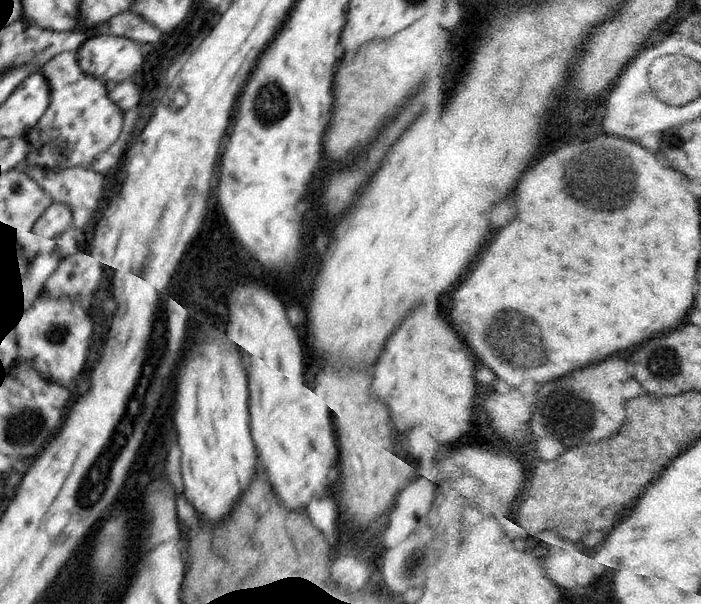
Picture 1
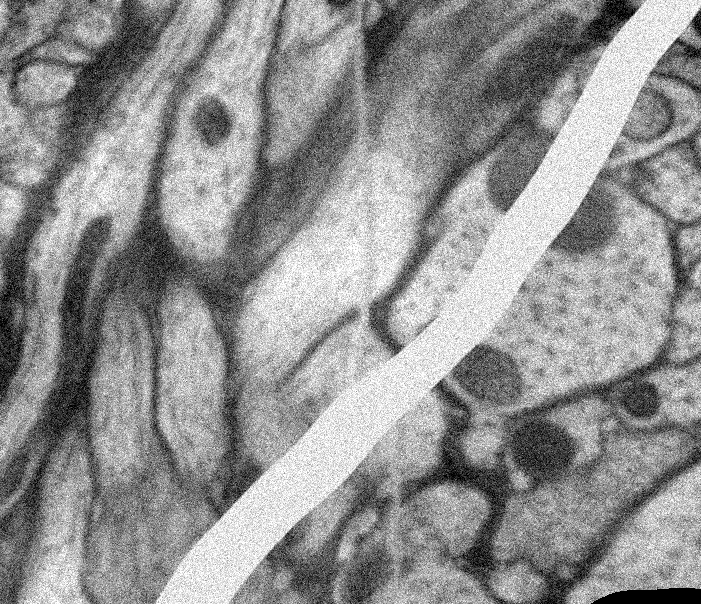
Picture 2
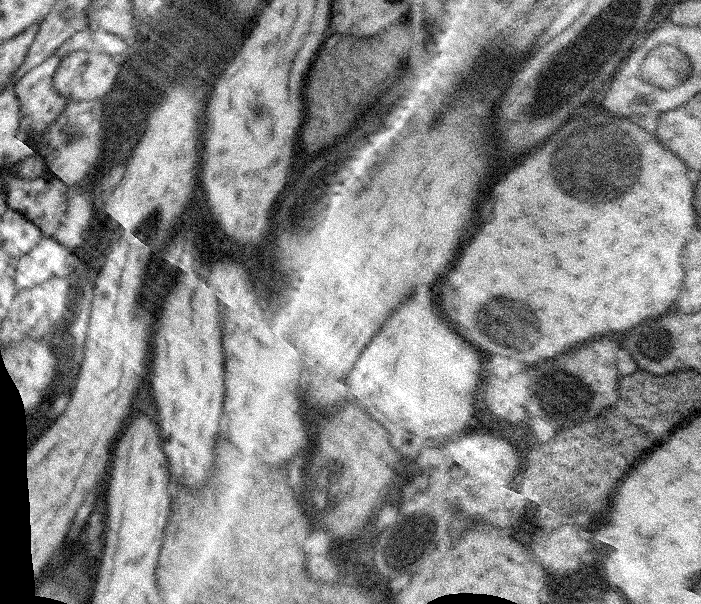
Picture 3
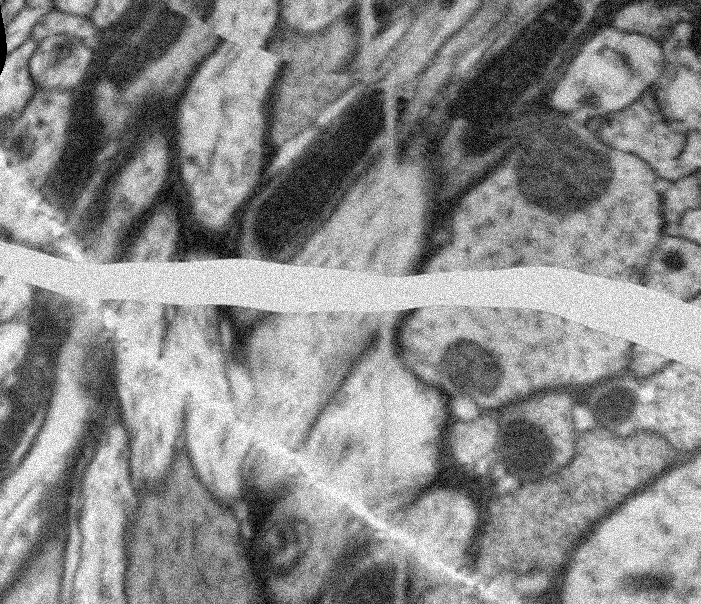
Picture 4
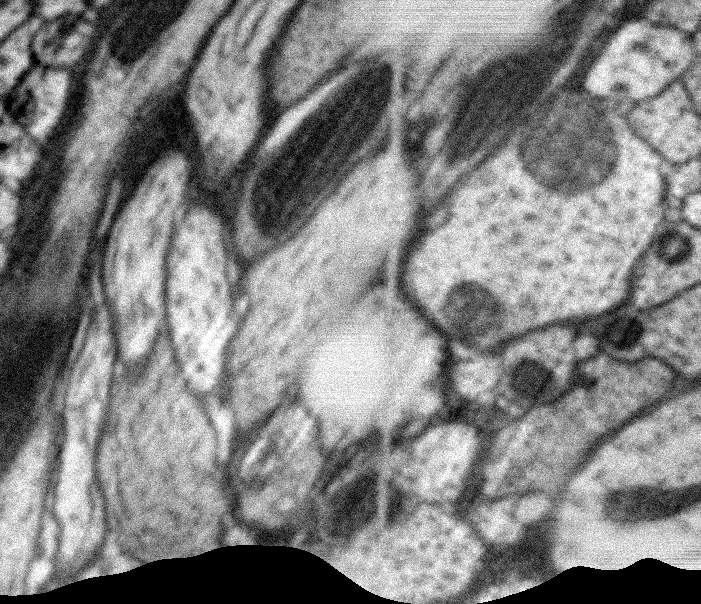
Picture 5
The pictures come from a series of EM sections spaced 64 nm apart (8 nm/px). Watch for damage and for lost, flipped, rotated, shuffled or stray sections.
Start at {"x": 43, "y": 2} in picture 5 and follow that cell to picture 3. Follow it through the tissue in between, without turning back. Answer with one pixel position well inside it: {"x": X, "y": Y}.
{"x": 97, "y": 41}

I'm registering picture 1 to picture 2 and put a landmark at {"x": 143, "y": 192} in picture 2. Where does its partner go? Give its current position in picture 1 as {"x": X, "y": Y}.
{"x": 206, "y": 174}

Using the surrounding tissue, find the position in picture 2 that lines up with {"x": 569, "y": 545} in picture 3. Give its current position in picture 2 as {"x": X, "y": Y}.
{"x": 524, "y": 578}

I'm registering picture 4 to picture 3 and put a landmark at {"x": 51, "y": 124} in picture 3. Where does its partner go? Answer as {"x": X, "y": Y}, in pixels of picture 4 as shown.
{"x": 28, "y": 111}

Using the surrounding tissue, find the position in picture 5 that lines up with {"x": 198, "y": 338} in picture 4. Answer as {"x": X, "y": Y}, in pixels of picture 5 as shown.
{"x": 205, "y": 260}

